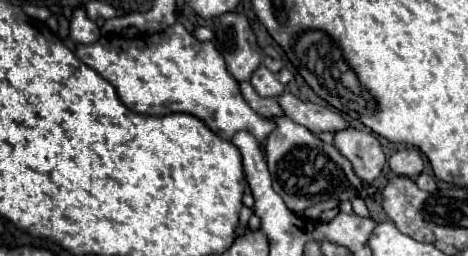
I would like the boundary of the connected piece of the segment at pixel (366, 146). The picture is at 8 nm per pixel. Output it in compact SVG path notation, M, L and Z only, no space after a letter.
M345 128L335 134L335 146L353 164L355 174L363 182L373 184L379 178L385 164L385 154L375 134Z

